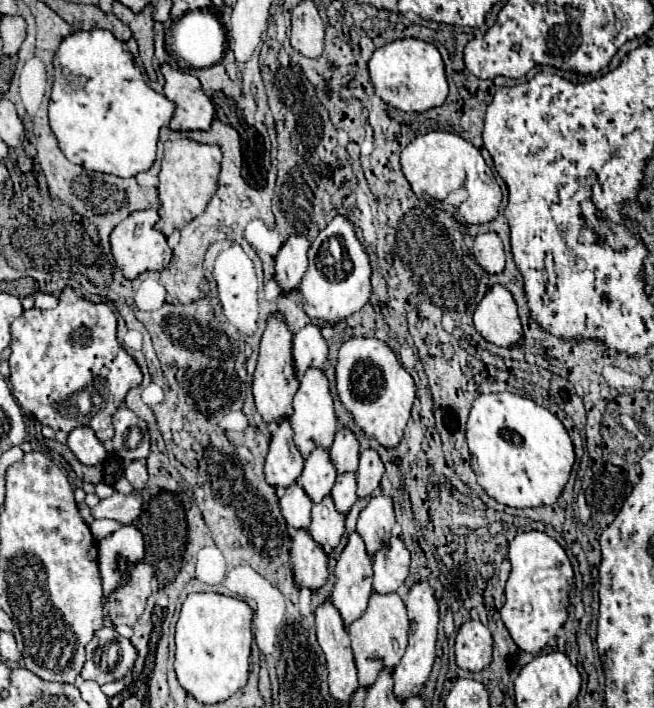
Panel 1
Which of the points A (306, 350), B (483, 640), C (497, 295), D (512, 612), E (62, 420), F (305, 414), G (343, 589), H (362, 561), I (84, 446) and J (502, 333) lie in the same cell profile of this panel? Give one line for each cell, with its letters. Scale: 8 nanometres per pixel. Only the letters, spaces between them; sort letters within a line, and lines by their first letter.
A
B
C J
D
E
F
G H
I

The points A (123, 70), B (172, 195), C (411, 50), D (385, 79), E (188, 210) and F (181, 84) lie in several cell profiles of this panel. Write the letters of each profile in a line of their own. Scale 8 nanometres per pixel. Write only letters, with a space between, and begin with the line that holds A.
A
B E
C D
F

